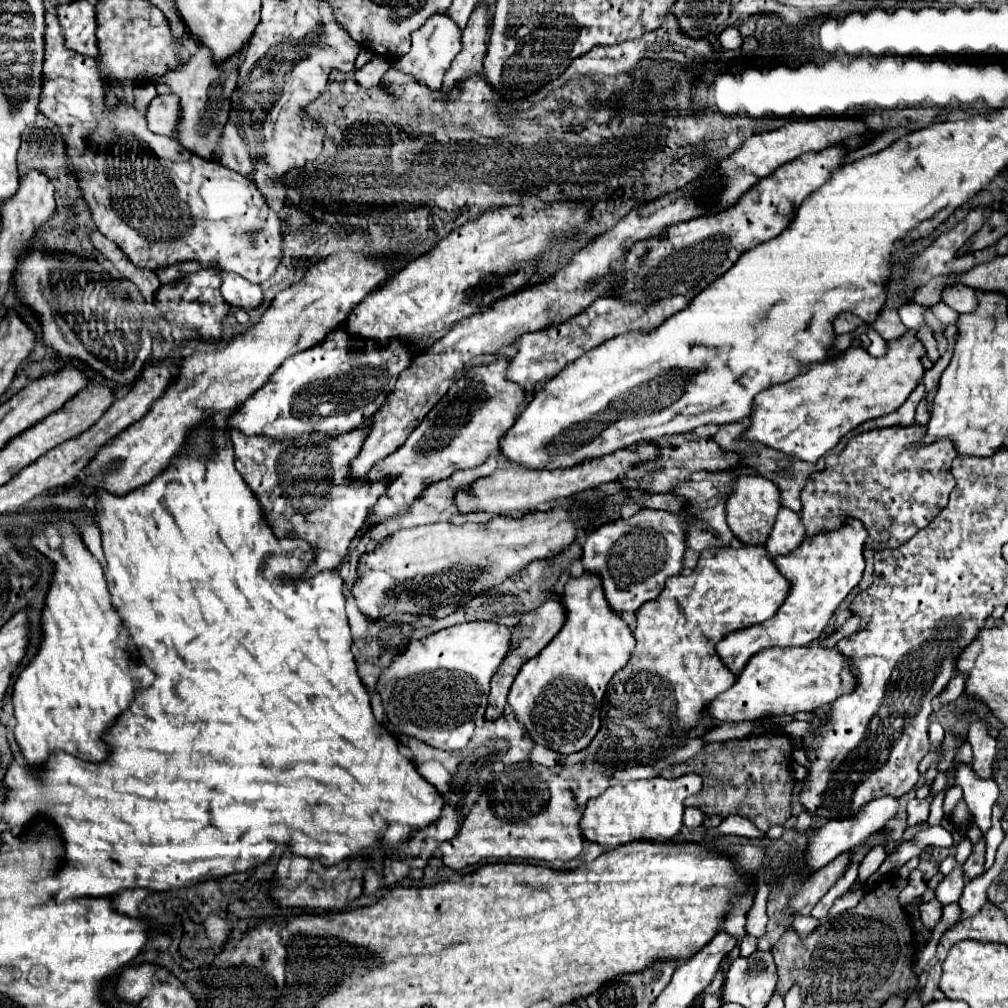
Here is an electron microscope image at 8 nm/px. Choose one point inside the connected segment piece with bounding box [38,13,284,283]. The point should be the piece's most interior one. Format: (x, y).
(218, 216)

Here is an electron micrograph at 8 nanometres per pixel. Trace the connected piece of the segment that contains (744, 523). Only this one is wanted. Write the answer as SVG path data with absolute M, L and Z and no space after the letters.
M742 475L732 491L732 495L726 501L726 519L728 519L728 527L732 529L732 533L744 543L744 545L752 545L752 547L764 547L768 541L768 535L774 527L776 515L782 509L780 503L780 489L776 483L772 483L770 479L762 477L762 475Z

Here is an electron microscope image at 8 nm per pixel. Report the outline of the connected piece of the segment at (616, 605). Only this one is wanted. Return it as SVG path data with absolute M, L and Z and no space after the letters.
M640 509L626 519L620 517L608 521L586 537L586 557L582 553L584 571L602 579L604 597L614 613L622 615L626 611L638 611L642 603L660 595L668 577L682 571L686 553L684 533L688 533L686 511L670 513Z

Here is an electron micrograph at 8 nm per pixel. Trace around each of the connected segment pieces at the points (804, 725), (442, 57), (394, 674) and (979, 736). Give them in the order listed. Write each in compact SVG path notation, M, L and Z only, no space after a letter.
M792 721L786 725L786 733L790 737L804 737L810 729L812 729L812 725L808 721Z
M442 13L442 15L430 17L420 29L412 33L412 49L400 61L396 61L394 67L402 73L410 73L414 79L426 83L430 89L440 89L444 73L448 71L456 53L460 53L460 47L462 47L460 37L462 37L460 27L456 27L456 23L448 15Z
M472 621L412 641L402 655L394 657L378 681L378 693L396 731L418 737L436 749L464 749L476 721L484 717L492 673L508 653L508 637L512 637L512 631L506 625Z
M976 719L970 723L968 729L968 741L974 749L974 771L984 777L990 779L992 777L992 759L996 753L996 739L988 733L990 725L984 719Z

